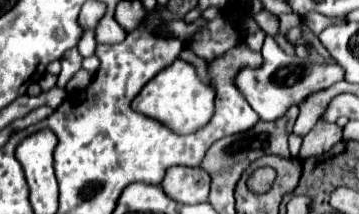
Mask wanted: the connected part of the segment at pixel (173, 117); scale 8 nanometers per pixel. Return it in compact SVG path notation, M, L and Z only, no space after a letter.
M175 59L167 69L157 73L139 91L139 95L131 101L131 107L135 111L163 123L173 133L187 135L187 133L195 133L195 131L203 129L211 121L211 117L215 113L215 93L209 87L201 85L195 69L189 63Z

